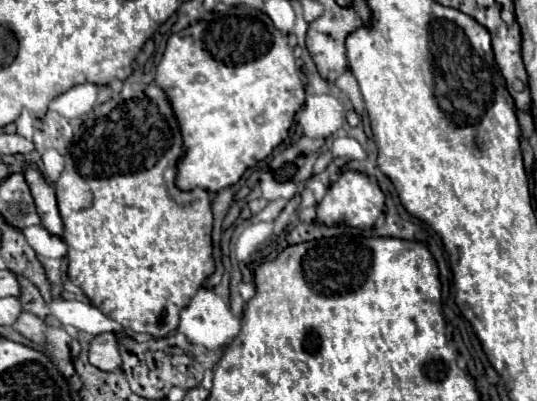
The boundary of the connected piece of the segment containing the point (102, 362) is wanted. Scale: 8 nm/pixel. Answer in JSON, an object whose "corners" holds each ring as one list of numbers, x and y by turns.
{"corners":[[102,333,90,343,90,363,102,371,114,371,122,367,122,355,114,333]]}

